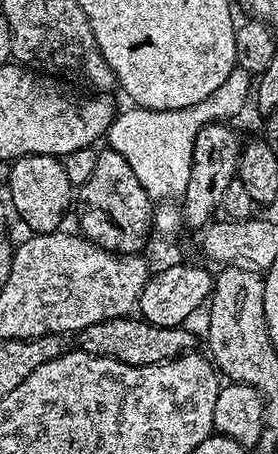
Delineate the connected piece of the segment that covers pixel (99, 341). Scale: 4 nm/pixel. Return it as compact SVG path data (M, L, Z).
M141 316L113 318L96 324L88 324L88 328L77 331L77 349L85 354L95 354L97 358L114 358L129 366L160 366L163 362L171 362L181 354L189 354L195 349L200 338L185 325L157 326Z

